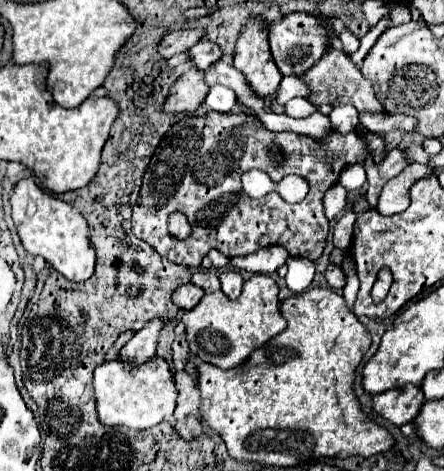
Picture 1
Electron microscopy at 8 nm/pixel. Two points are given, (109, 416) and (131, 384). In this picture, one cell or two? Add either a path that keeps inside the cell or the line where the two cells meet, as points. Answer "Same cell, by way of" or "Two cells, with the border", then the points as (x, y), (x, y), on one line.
Same cell, by way of (116, 395)

